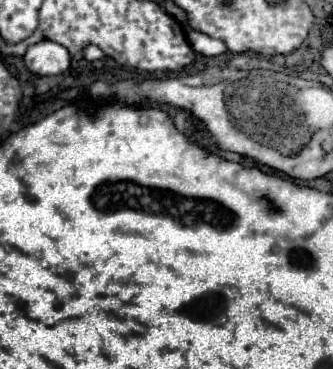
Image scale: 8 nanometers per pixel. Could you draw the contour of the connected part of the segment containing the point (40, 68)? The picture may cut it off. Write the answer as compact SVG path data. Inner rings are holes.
M44 40L28 48L24 64L36 76L58 76L68 70L70 54L64 46Z

